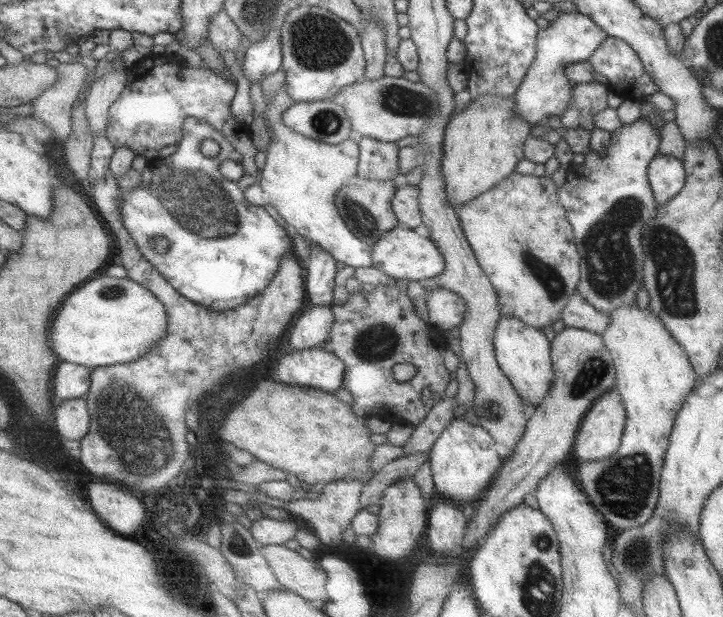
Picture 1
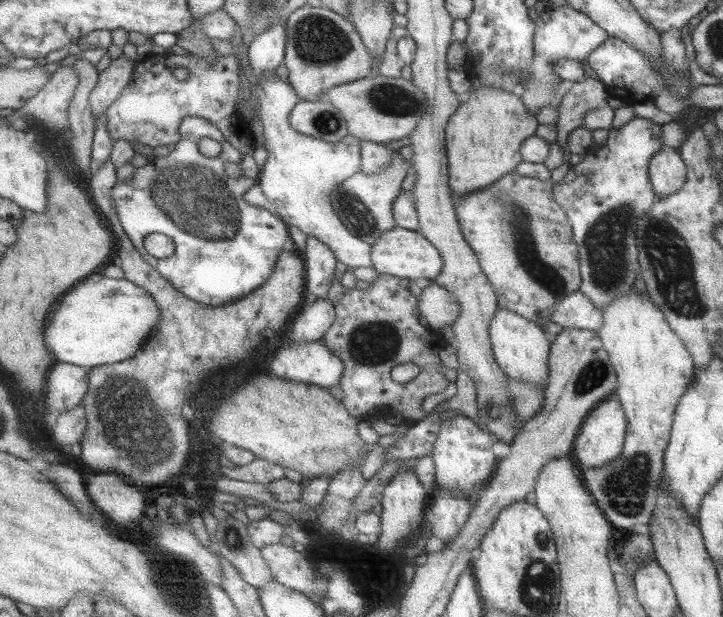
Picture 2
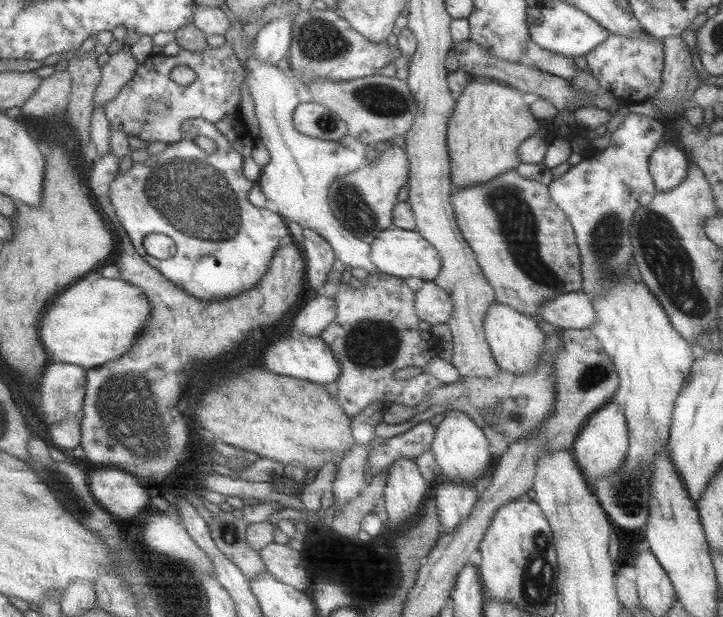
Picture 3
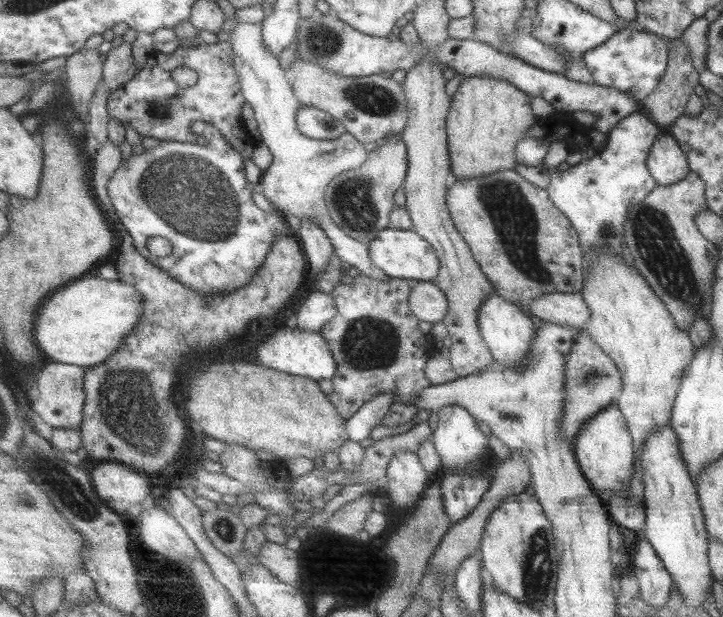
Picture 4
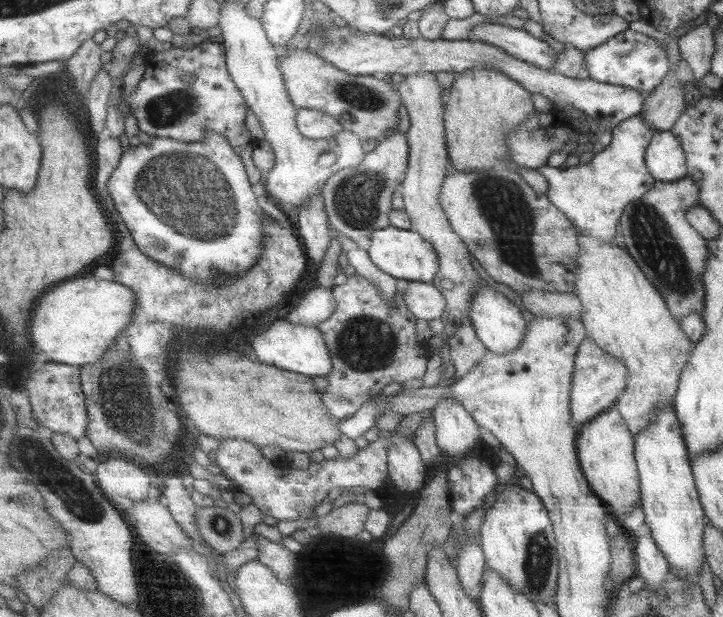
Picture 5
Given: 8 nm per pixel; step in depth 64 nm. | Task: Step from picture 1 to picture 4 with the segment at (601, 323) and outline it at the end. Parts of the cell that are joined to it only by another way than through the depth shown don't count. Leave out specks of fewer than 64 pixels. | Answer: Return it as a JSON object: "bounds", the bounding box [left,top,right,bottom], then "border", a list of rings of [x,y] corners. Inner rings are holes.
{"bounds":[529,291,591,329],"border":[[[578,291],[543,293],[529,301],[529,314],[542,321],[583,329],[591,312]]]}

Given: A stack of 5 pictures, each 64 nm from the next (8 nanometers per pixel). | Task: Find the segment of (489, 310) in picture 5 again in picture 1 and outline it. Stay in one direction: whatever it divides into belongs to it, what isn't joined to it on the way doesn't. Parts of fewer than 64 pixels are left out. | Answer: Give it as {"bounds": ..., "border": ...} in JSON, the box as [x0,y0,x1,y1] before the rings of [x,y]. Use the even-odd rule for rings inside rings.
{"bounds":[495,315,554,409],"border":[[[503,315],[495,332],[495,349],[498,364],[509,378],[521,401],[529,404],[531,409],[538,405],[548,395],[548,389],[554,379],[551,362],[551,339],[548,332],[542,332],[517,319]]]}

